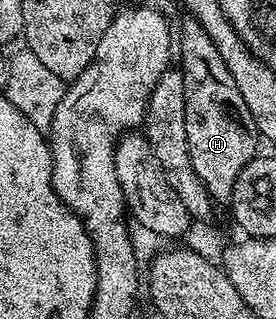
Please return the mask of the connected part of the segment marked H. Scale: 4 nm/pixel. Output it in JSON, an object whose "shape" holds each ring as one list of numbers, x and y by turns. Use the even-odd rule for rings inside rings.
{"shape":[[186,18,183,22,182,33,176,36,176,52,182,55,180,71,186,87,184,122,188,130,190,161,210,197,215,202,229,201,240,170,244,170,259,151,258,127,240,95,236,78,232,78,232,70,228,70,228,62,220,58,216,42,212,42,208,30,204,30,198,20]]}

